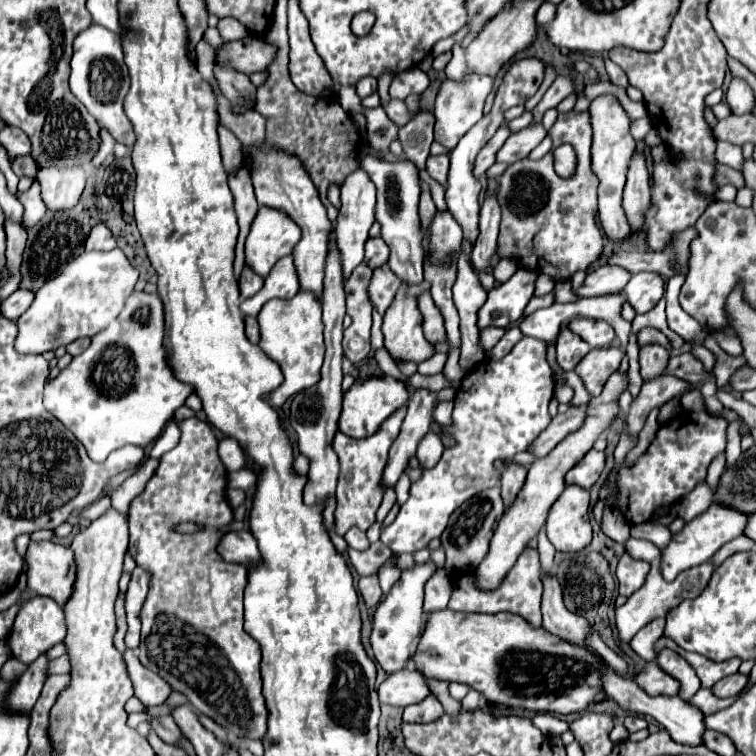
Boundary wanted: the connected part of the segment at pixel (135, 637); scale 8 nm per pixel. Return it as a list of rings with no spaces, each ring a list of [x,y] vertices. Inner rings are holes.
[[[140,567],[134,569],[128,591],[126,591],[126,619],[128,619],[128,633],[126,633],[126,647],[138,649],[140,645],[140,611],[144,605],[144,597],[148,593],[148,573],[144,573]]]

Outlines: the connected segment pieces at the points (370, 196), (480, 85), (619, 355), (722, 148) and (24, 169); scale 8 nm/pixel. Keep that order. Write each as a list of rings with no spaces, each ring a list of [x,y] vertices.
[[[362,169],[354,171],[352,175],[348,175],[348,179],[342,185],[342,195],[340,195],[340,213],[334,225],[334,237],[336,237],[336,247],[342,255],[342,271],[344,271],[344,279],[350,277],[352,269],[356,265],[362,263],[364,257],[364,243],[368,239],[368,231],[372,227],[372,223],[376,221],[374,217],[374,209],[376,209],[376,185],[372,183],[372,179],[368,175],[364,175]]]
[[[472,75],[470,79],[466,79],[464,83],[454,83],[454,81],[444,81],[438,97],[436,97],[436,109],[434,109],[434,117],[436,117],[436,125],[434,125],[434,139],[444,145],[446,149],[454,149],[458,145],[458,141],[484,117],[484,101],[488,97],[488,93],[492,91],[494,81],[490,77],[482,77],[482,75]]]
[[[608,345],[608,347],[592,349],[588,357],[580,361],[580,365],[576,367],[576,373],[584,379],[584,385],[588,387],[592,397],[598,397],[602,393],[608,377],[618,371],[624,355],[626,351],[622,347]]]
[[[718,141],[716,159],[718,159],[718,163],[722,163],[722,165],[730,165],[730,167],[734,167],[734,169],[740,171],[742,151],[740,151],[740,147],[736,147],[736,145],[730,145],[730,143],[724,143],[724,141]]]
[[[22,155],[22,157],[10,157],[10,165],[12,165],[12,171],[20,177],[20,175],[30,175],[34,177],[38,167],[36,163],[32,161],[30,155]]]

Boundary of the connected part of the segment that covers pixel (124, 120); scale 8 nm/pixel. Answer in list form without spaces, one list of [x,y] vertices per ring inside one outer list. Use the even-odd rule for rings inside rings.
[[[92,23],[88,29],[80,31],[74,39],[74,55],[72,55],[72,73],[70,73],[70,91],[84,103],[88,113],[114,137],[116,143],[134,147],[134,131],[128,117],[124,117],[122,103],[130,89],[130,75],[124,63],[122,39],[104,29],[102,25]]]

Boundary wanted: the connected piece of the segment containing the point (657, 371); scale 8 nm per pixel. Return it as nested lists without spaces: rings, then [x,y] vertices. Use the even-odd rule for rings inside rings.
[[[648,343],[644,347],[640,347],[640,373],[644,377],[644,381],[662,375],[664,373],[664,365],[668,361],[668,349],[664,349],[658,343]]]

